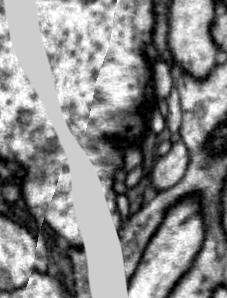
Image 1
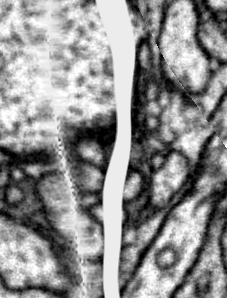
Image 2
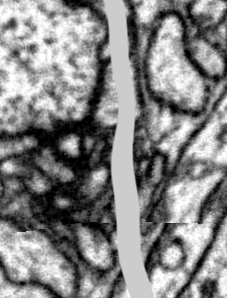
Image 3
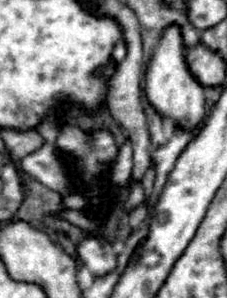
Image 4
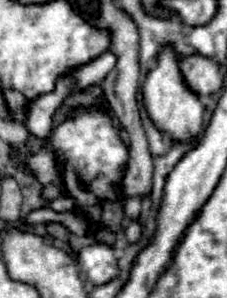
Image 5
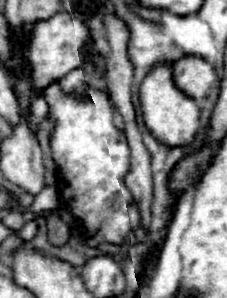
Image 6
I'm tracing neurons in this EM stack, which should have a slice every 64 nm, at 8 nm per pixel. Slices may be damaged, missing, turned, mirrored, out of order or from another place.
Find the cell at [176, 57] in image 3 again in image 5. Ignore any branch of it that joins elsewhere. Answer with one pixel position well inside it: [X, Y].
[173, 106]

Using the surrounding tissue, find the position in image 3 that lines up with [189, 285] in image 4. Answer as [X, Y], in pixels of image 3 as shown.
[209, 284]

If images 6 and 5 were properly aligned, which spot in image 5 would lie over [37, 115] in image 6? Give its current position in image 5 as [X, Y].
[34, 108]

